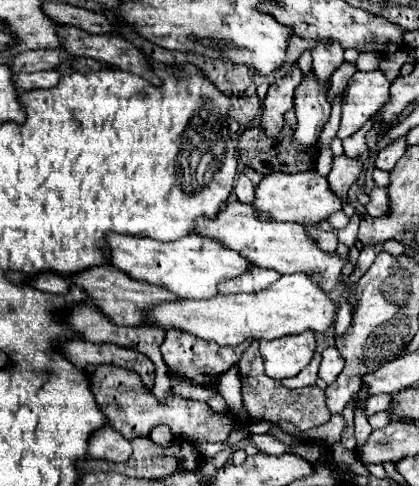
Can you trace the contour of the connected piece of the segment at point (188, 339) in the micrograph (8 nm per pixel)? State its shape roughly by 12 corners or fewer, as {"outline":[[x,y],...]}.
{"outline":[[166,332],[168,374],[216,386],[252,340],[224,348]]}

